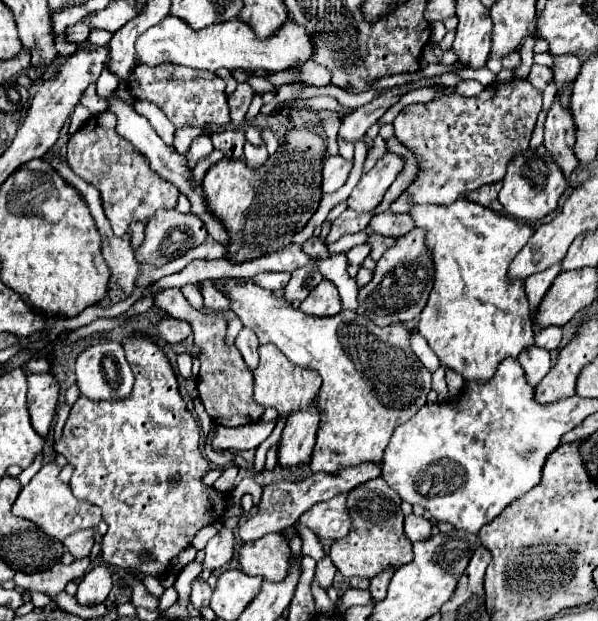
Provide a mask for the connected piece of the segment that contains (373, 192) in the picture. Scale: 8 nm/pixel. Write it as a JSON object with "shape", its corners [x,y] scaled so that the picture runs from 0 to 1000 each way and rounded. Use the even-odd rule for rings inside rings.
{"shape":[[[649,243],[649,250],[642,250],[642,256],[635,256],[635,262],[622,269],[622,275],[615,275],[615,282],[605,282],[602,295],[592,301],[589,314],[579,324],[582,333],[599,343],[622,340],[635,327],[642,308],[672,275],[672,269],[676,269],[676,253]]]}

